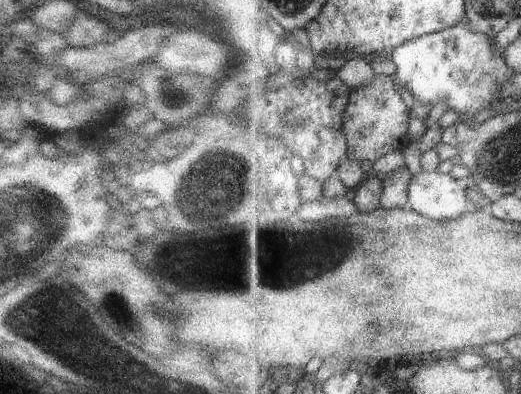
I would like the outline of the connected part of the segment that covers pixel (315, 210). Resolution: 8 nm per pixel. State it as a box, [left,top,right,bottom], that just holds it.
[301,196,357,221]

